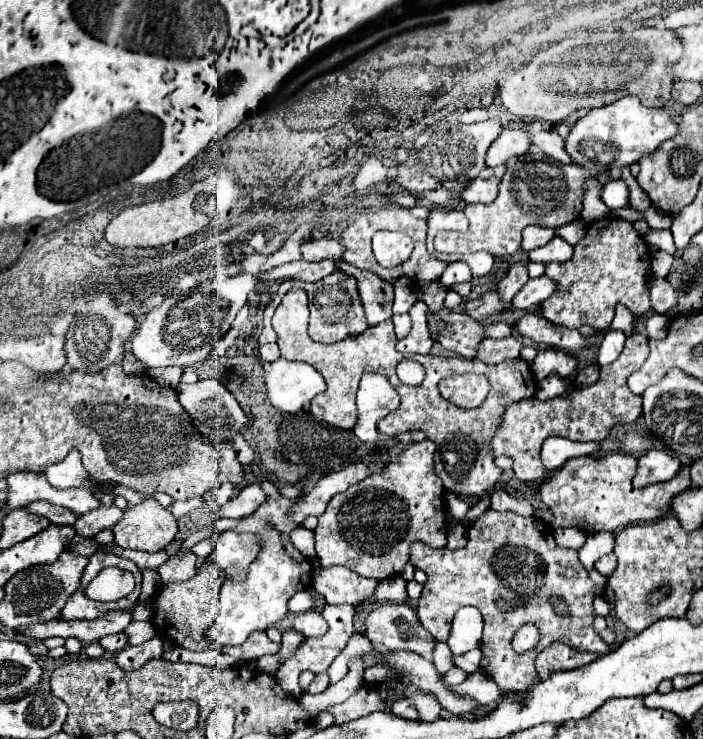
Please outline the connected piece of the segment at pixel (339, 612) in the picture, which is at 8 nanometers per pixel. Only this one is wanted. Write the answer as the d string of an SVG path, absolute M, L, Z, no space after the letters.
M341 604L341 606L325 606L323 608L323 618L325 618L325 622L329 622L329 630L323 634L323 636L319 636L319 638L307 638L305 640L305 644L303 646L299 646L297 648L297 652L289 658L289 662L287 664L283 664L281 668L279 668L279 672L275 674L275 678L277 678L277 682L281 684L281 688L285 690L285 692L289 692L291 696L294 698L300 698L302 695L301 688L299 686L299 677L303 670L313 670L315 674L317 672L323 672L323 670L327 670L329 668L329 664L335 660L335 656L345 648L345 644L347 644L347 640L351 638L351 634L353 634L353 616L355 616L355 610L353 610L353 606L349 606L349 604Z

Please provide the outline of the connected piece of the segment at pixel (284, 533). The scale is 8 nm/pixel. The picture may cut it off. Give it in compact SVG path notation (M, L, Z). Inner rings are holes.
M279 494L279 496L269 496L267 502L259 506L259 512L255 512L255 514L249 516L249 518L243 518L243 520L239 522L239 526L233 528L235 532L249 532L249 534L253 534L253 536L259 540L261 550L259 550L257 558L253 560L253 564L249 566L249 576L247 576L245 582L226 580L225 584L223 584L221 598L219 598L219 608L221 608L221 610L219 610L219 618L217 618L217 622L215 622L215 624L211 626L211 630L209 630L209 638L211 638L213 642L217 642L219 646L239 646L239 644L243 644L243 642L247 640L249 634L253 634L253 632L257 632L257 630L267 630L267 628L273 626L275 622L283 620L283 618L287 616L287 612L289 612L289 610L287 610L289 598L291 598L297 590L307 588L307 584L311 582L311 564L309 564L309 560L305 560L305 556L293 546L293 542L291 542L291 538L289 538L289 534L297 528L297 526L293 526L293 520L289 518L289 510L291 510L291 506L293 506L295 502L297 502L297 500L289 500L289 498L285 498L283 494Z

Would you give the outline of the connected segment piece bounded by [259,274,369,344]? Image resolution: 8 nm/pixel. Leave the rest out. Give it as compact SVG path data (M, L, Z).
M329 274L325 278L321 278L319 282L313 282L313 284L307 284L307 282L301 282L301 280L289 280L289 282L283 282L277 290L277 294L273 296L271 304L265 308L265 328L259 336L259 344L267 344L267 342L275 342L277 336L275 332L271 330L271 316L275 312L275 308L279 306L281 298L285 296L285 292L293 286L299 286L303 290L307 290L309 294L309 310L311 310L311 318L309 318L309 336L315 340L315 342L323 342L323 344L335 344L335 342L341 342L345 340L347 336L357 336L361 334L363 330L367 330L367 318L365 318L365 312L363 312L363 304L361 304L361 298L359 298L359 292L357 292L357 282L353 276L347 276L347 274Z

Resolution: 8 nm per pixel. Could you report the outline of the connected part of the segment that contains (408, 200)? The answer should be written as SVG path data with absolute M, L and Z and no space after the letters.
M408 191L391 193L387 195L386 197L390 202L398 204L408 209L412 209L415 206L417 206L416 196Z

